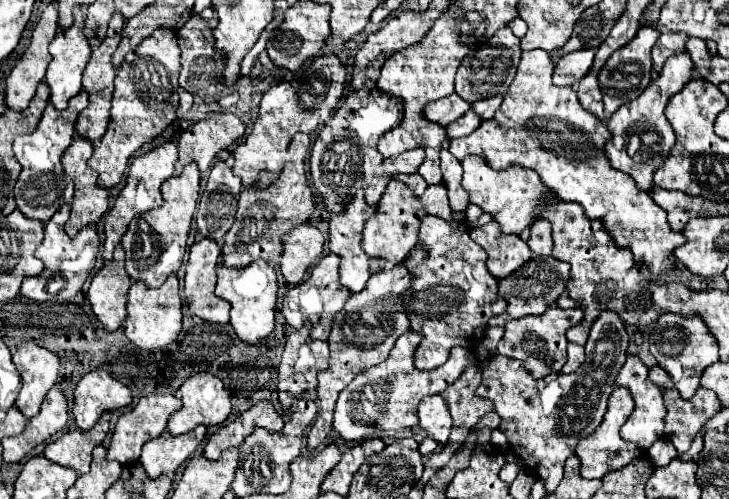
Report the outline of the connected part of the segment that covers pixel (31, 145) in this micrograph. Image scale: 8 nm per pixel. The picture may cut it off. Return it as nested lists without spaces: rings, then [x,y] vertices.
[[[79,92],[75,98],[69,100],[69,108],[65,112],[59,112],[47,102],[47,108],[43,112],[43,118],[37,126],[37,130],[29,136],[17,136],[13,144],[13,152],[17,162],[23,166],[17,184],[15,184],[15,202],[17,210],[23,216],[31,216],[31,220],[41,220],[43,224],[51,220],[51,216],[61,208],[63,204],[71,204],[73,198],[73,180],[65,178],[61,156],[69,148],[75,132],[75,122],[81,110],[87,106],[87,92]]]

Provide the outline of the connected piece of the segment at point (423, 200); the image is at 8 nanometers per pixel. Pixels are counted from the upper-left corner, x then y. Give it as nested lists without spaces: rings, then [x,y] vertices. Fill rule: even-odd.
[[[391,180],[377,204],[377,216],[371,216],[365,222],[363,228],[363,250],[371,256],[371,258],[383,258],[391,264],[401,264],[407,254],[413,250],[413,246],[417,244],[417,236],[419,236],[419,224],[421,218],[428,214],[436,214],[447,221],[465,220],[465,212],[455,212],[449,205],[447,188],[443,184],[430,185],[420,197],[413,196],[413,192],[409,188],[405,188],[403,182],[399,180]]]

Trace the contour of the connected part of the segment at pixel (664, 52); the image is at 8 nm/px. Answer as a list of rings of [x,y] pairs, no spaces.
[[[671,32],[671,34],[661,34],[655,48],[653,48],[653,54],[651,54],[651,60],[653,60],[653,72],[659,74],[665,60],[669,56],[675,56],[675,54],[683,54],[687,52],[687,40],[689,36],[685,36],[685,32]]]

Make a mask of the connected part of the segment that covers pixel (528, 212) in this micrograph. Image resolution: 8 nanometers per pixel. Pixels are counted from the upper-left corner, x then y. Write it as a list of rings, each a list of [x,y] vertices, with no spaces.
[[[467,156],[463,160],[463,188],[467,190],[473,204],[477,204],[501,224],[501,232],[505,234],[521,234],[541,216],[541,208],[551,206],[548,201],[551,191],[534,170],[512,166],[497,172],[491,170],[479,156]]]

